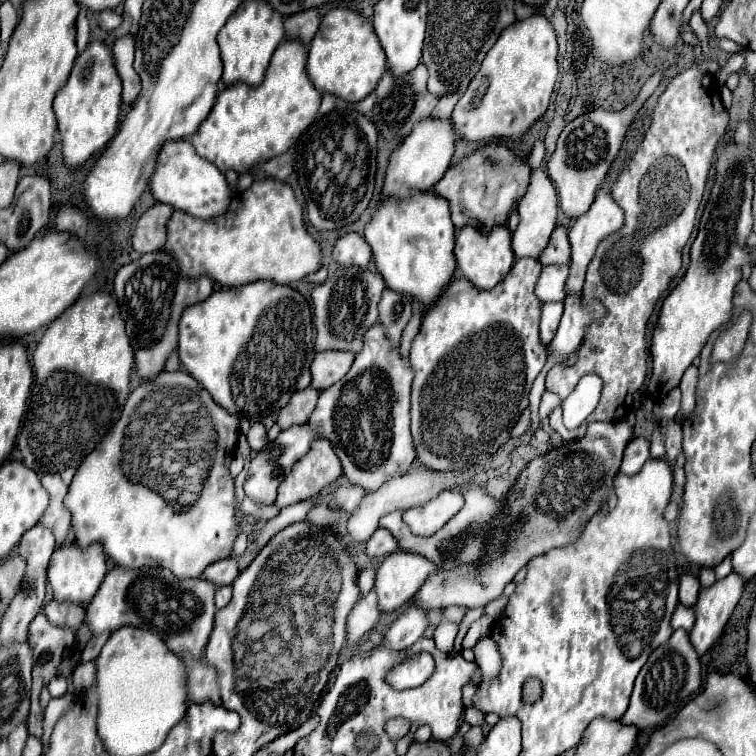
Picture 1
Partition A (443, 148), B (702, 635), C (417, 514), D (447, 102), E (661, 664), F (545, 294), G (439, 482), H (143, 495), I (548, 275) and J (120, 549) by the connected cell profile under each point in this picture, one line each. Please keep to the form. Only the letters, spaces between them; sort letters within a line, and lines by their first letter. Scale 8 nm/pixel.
A
B
C
D
E
F I
G
H J

